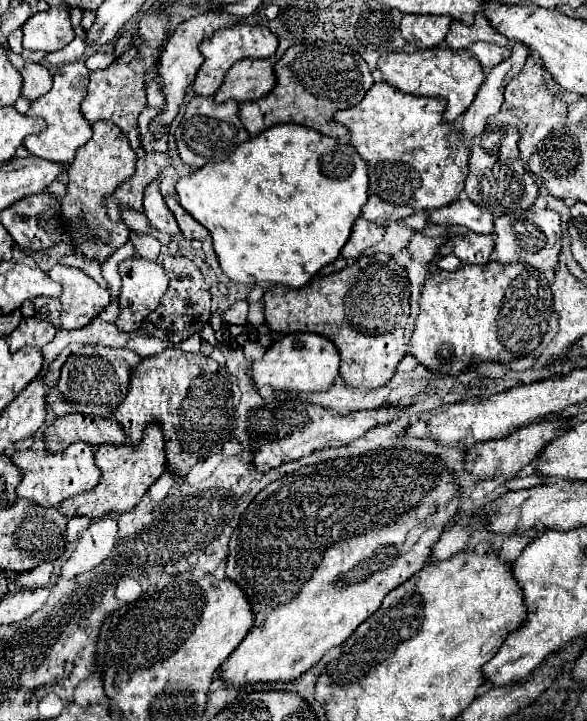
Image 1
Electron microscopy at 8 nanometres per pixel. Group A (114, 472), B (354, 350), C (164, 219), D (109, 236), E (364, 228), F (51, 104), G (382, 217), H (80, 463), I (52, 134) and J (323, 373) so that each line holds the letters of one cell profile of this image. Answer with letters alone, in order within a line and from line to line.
A
B
C
D
E
F I
G
H
J

